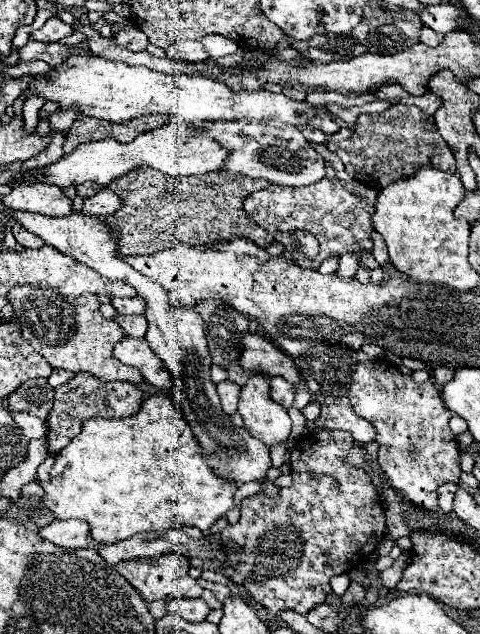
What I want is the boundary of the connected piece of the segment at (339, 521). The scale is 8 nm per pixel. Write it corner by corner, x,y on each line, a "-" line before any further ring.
311,431
307,433
307,437
303,437
303,445
295,445
293,451
291,451
291,471
293,471
293,485
289,489
279,489
279,493
275,497
267,497
263,493
257,493
257,495
251,495
251,497
245,497
243,503
241,503
241,519
235,523
235,525
227,525
219,535
207,535
207,537
201,537
201,539
191,539
187,537
183,531
177,531
177,529
169,529
169,531
161,531
161,533
137,533
133,535
131,539
125,539
121,543
113,543
113,545
99,545
97,553
109,563
109,565
117,565
121,561
129,561
129,559
153,559
153,557
159,557
163,553
169,553
169,551
177,551
177,553
183,553
189,557
191,561
191,567
197,567
197,569
211,569
211,571
219,571
223,575
227,575
229,579
237,581
239,585
243,585
257,603
261,603
267,611
279,615
279,611
295,611
295,613
301,613
301,615
307,615
313,607
325,603
325,597
331,593
331,587
329,587
329,579
335,577
335,575
343,575
347,573
351,567
357,567
361,563
361,559
365,559
365,553
373,553
377,549
377,545
381,543
383,535
385,535
385,515
383,515
383,505
381,505
381,497
379,493
375,491
375,487
371,485
371,479
369,475
361,469
361,467
353,467
351,463
345,462
346,453
351,449
353,445
353,437
349,435
347,431

